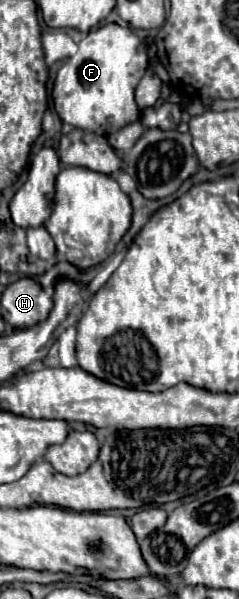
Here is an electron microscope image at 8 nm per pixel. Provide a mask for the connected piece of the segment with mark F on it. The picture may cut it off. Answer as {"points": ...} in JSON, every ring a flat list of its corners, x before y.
{"points":[[105,24,91,30,87,38,79,42,77,54,67,58,67,62,57,72,53,86,57,114,65,124,101,136,109,136,123,126,137,122,141,110,133,92,143,78,147,64,147,46,129,28,119,24]]}

